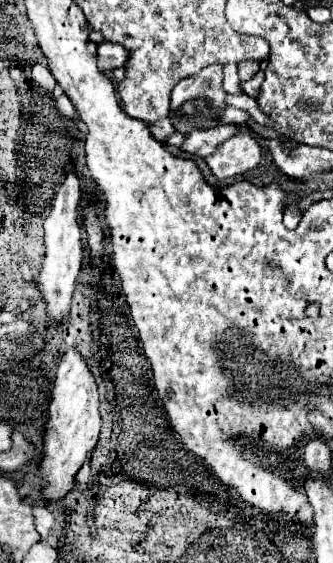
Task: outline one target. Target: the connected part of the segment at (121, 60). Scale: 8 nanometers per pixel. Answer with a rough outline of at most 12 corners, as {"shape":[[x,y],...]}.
{"shape":[[107,40],[99,44],[97,66],[103,74],[123,68],[127,50]]}

